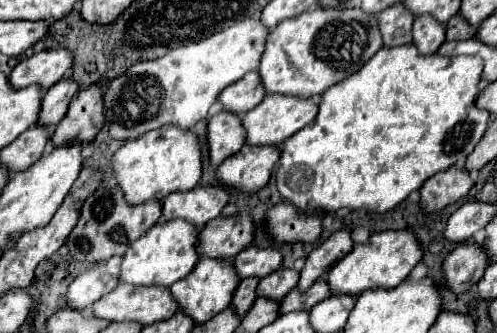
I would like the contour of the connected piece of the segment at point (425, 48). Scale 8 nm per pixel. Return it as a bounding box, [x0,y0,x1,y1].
[413,16,445,54]

